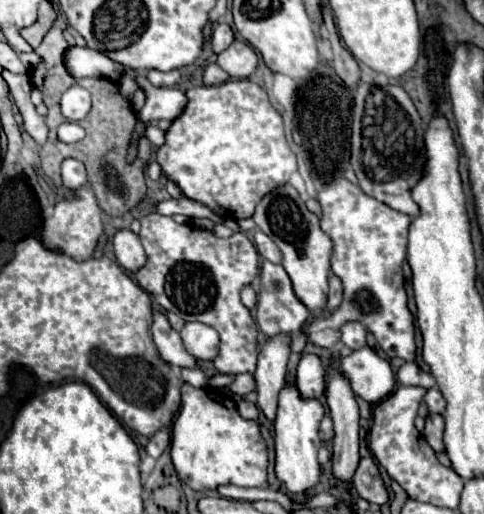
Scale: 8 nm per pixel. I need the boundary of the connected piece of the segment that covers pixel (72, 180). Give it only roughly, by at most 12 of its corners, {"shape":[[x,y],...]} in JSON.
{"shape":[[65,159],[61,165],[63,185],[75,191],[87,185],[81,161]]}

